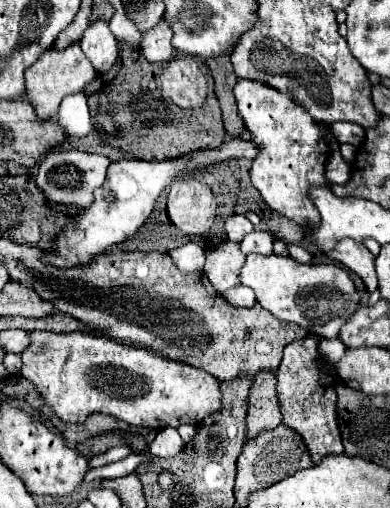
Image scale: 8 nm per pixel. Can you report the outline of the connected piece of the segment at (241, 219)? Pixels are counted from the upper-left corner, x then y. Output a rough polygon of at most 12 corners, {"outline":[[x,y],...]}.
{"outline":[[233,214],[225,222],[227,236],[243,238],[255,226],[243,214]]}

